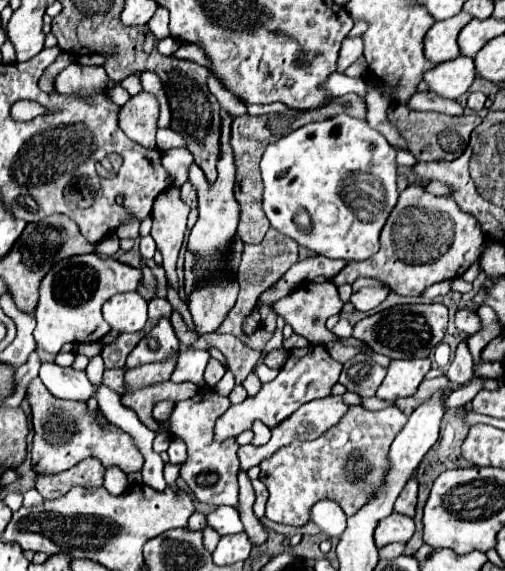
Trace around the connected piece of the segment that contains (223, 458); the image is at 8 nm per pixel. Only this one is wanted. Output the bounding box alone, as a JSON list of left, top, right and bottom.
[169,386,239,508]

